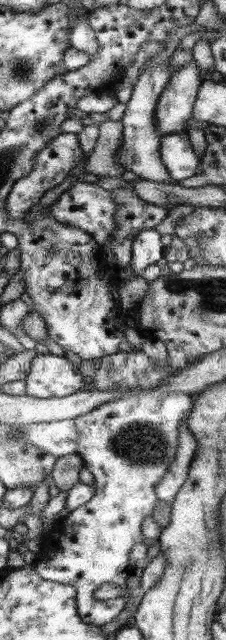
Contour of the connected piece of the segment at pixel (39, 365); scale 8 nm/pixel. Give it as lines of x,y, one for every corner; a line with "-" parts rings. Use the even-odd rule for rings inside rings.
51,353
37,354
31,362
30,372
24,379
27,395
37,399
67,397
86,389
81,372
73,368
71,360

